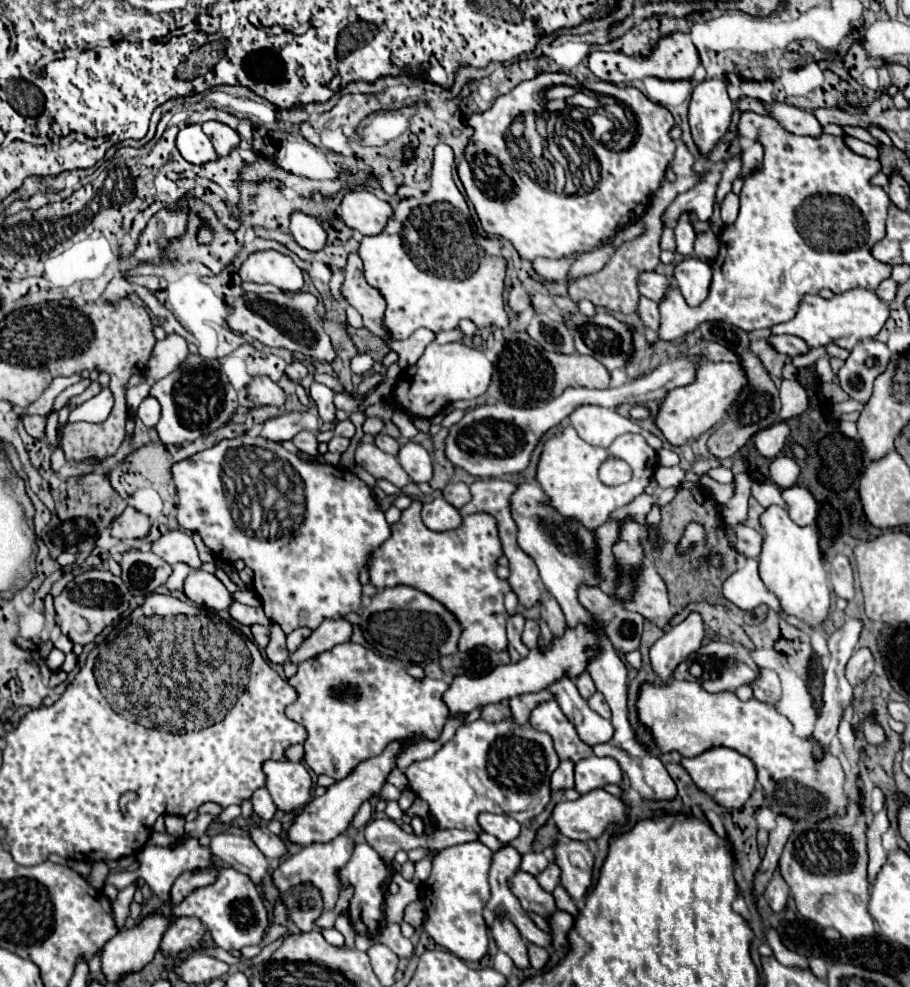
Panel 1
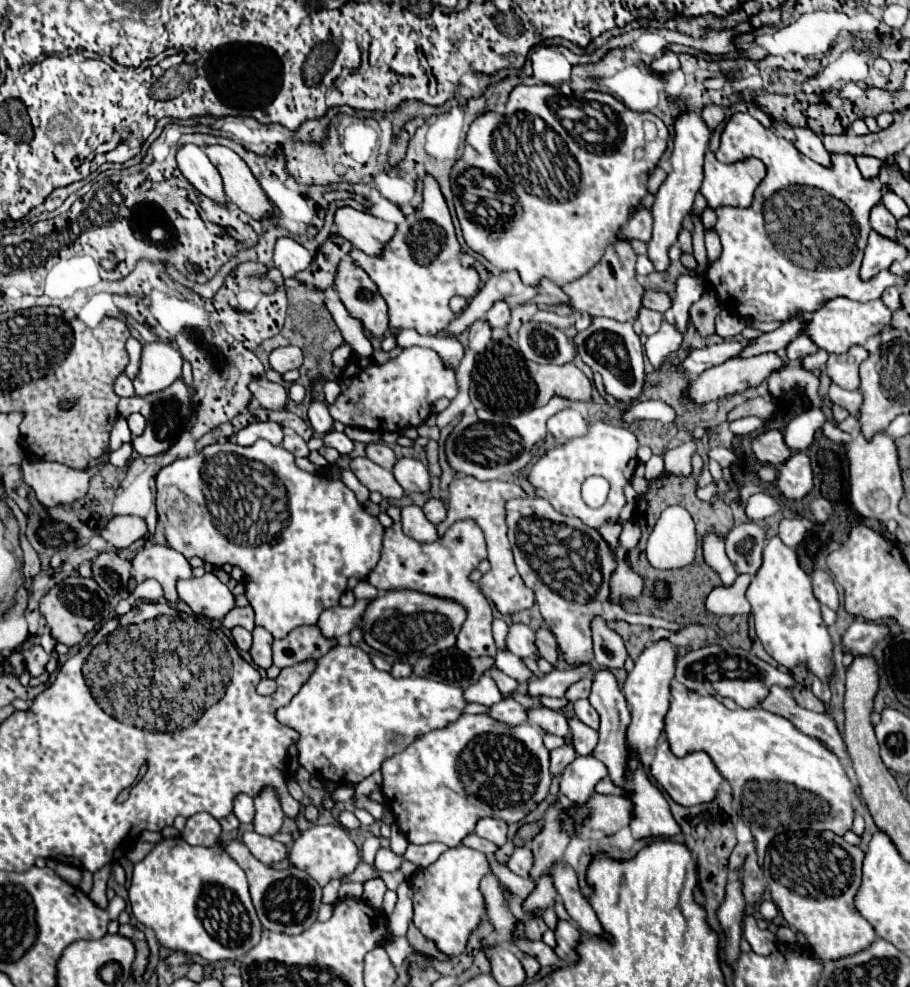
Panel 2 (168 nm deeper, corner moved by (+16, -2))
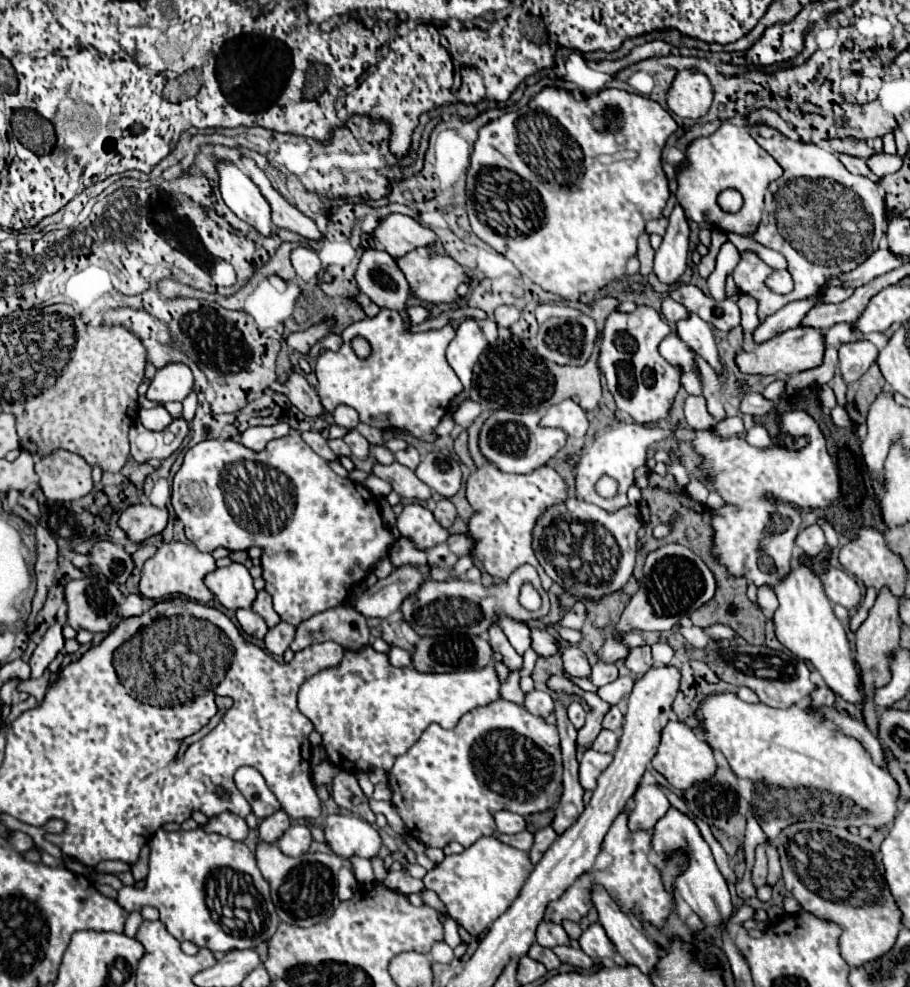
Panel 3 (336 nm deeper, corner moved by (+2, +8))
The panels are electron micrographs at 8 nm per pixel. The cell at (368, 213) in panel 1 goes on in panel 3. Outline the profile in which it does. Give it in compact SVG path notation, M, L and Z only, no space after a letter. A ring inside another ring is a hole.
M390 214L380 220L372 236L392 258L402 258L418 246L436 242L436 234L430 228L404 214Z

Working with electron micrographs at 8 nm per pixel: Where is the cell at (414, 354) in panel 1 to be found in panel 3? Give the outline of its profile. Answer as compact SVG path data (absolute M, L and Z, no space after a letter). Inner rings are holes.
M466 318L456 326L456 336L448 346L448 364L454 368L456 376L462 382L462 392L454 398L454 402L450 404L450 408L460 406L472 390L472 368L478 362L480 354L484 352L484 348L488 346L482 330L478 328L476 320Z

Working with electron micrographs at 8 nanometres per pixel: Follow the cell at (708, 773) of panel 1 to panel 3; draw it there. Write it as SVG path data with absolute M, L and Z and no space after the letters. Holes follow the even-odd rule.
M668 722L668 726L662 730L662 742L652 758L652 766L678 790L688 790L698 782L710 780L718 770L712 748L682 722Z

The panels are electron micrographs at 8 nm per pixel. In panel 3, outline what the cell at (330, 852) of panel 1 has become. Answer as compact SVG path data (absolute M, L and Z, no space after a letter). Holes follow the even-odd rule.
M332 814L324 824L324 840L336 856L372 858L380 846L380 834L358 816Z

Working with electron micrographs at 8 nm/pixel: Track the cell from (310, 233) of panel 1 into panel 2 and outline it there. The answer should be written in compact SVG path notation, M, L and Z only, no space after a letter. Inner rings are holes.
M280 238L274 248L274 266L280 270L282 278L294 278L298 272L306 270L312 262L312 254L300 246L294 238Z

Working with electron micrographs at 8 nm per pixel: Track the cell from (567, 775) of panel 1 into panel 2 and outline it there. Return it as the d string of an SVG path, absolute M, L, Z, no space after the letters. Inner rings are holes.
M568 734L564 740L566 740L564 746L550 752L550 772L554 776L562 774L562 770L576 758L576 750L572 746L572 734Z

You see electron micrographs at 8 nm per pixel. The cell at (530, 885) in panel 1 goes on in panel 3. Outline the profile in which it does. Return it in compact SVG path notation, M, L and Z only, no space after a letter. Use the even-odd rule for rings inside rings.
M548 920L542 926L538 926L536 942L542 944L542 946L546 946L546 948L554 948L558 944L568 944L568 934L564 932L562 924L556 924L556 922Z

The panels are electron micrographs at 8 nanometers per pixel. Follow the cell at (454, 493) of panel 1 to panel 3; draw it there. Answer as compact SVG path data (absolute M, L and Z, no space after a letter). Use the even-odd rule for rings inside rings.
M442 498L440 502L434 504L434 516L442 526L450 528L452 522L456 520L456 506L448 498Z

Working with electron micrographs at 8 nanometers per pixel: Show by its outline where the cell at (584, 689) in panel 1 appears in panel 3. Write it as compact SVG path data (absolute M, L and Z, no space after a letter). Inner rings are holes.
M600 662L600 664L594 664L592 666L590 680L592 680L594 686L604 686L604 684L616 680L616 678L618 678L618 670L616 670L614 664L602 664Z

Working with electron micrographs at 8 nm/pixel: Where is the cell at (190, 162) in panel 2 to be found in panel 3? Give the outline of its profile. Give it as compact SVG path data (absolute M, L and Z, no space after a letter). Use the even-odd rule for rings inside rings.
M216 160L218 186L226 206L244 222L252 224L260 234L268 236L274 228L270 220L270 206L260 194L258 186L230 160Z

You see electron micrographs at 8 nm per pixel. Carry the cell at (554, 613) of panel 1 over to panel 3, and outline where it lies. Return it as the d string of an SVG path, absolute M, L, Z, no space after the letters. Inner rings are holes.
M568 646L568 648L562 648L562 662L564 662L564 670L572 676L580 676L580 678L586 678L590 676L590 664L584 656L584 652L578 648L578 646Z

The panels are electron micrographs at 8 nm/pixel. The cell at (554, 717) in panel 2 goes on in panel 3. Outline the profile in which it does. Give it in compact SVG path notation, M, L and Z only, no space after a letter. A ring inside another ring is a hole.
M570 702L570 704L568 704L568 718L570 718L570 722L574 724L574 728L582 728L584 716L586 716L586 712L584 712L584 708L580 706L580 702Z

